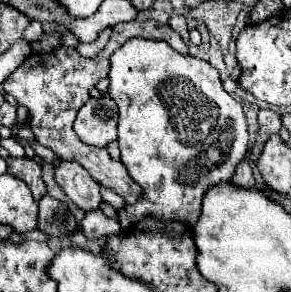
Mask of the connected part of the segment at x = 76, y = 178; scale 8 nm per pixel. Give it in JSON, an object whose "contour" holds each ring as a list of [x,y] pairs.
{"contour":[[[61,160],[55,170],[55,180],[83,212],[101,210],[101,186],[77,162]]]}

